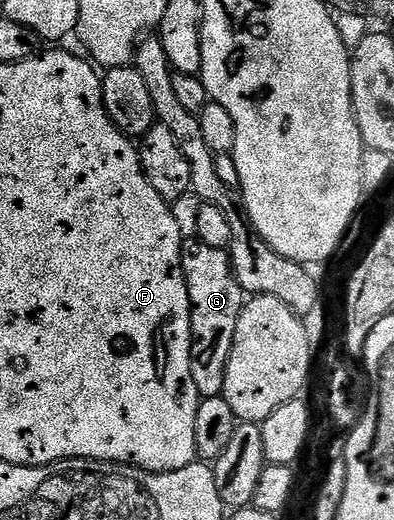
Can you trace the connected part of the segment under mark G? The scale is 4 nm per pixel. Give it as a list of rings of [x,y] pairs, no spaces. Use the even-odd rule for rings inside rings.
[[[191,240],[183,248],[183,275],[191,301],[191,371],[203,398],[218,398],[225,384],[225,368],[237,332],[237,320],[245,305],[245,292],[235,278],[227,250]]]

